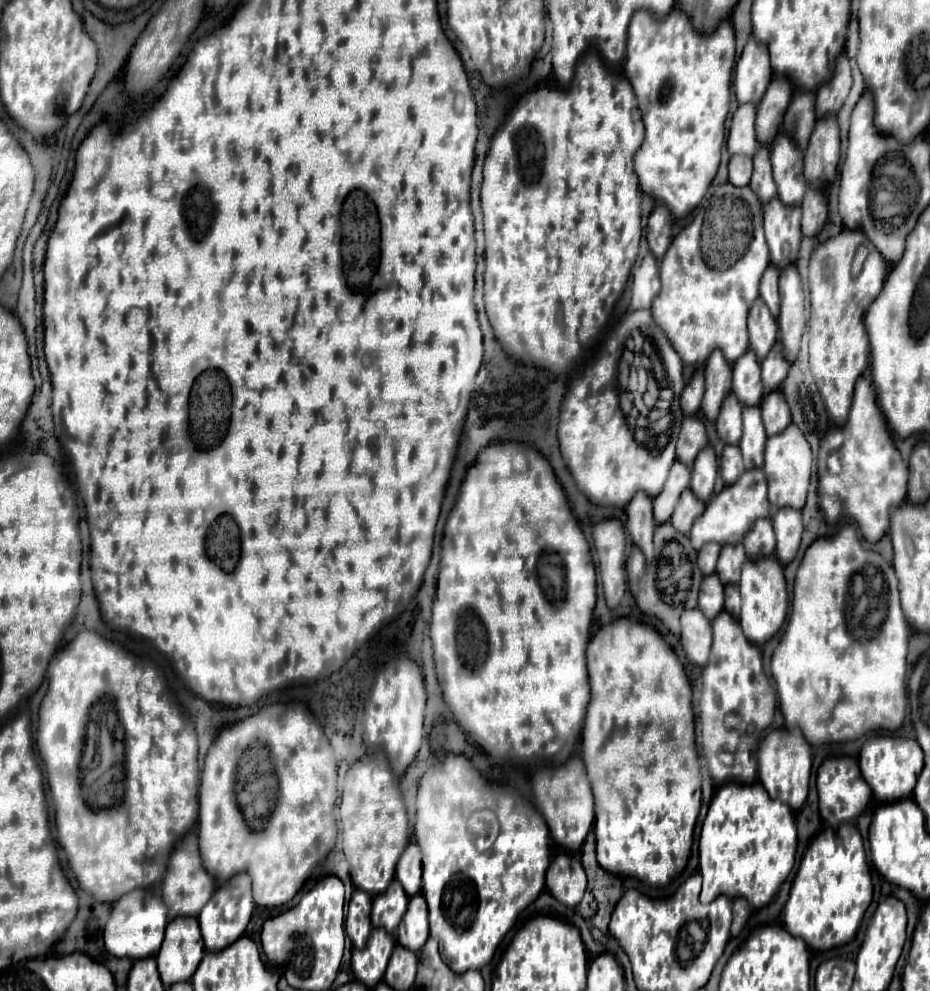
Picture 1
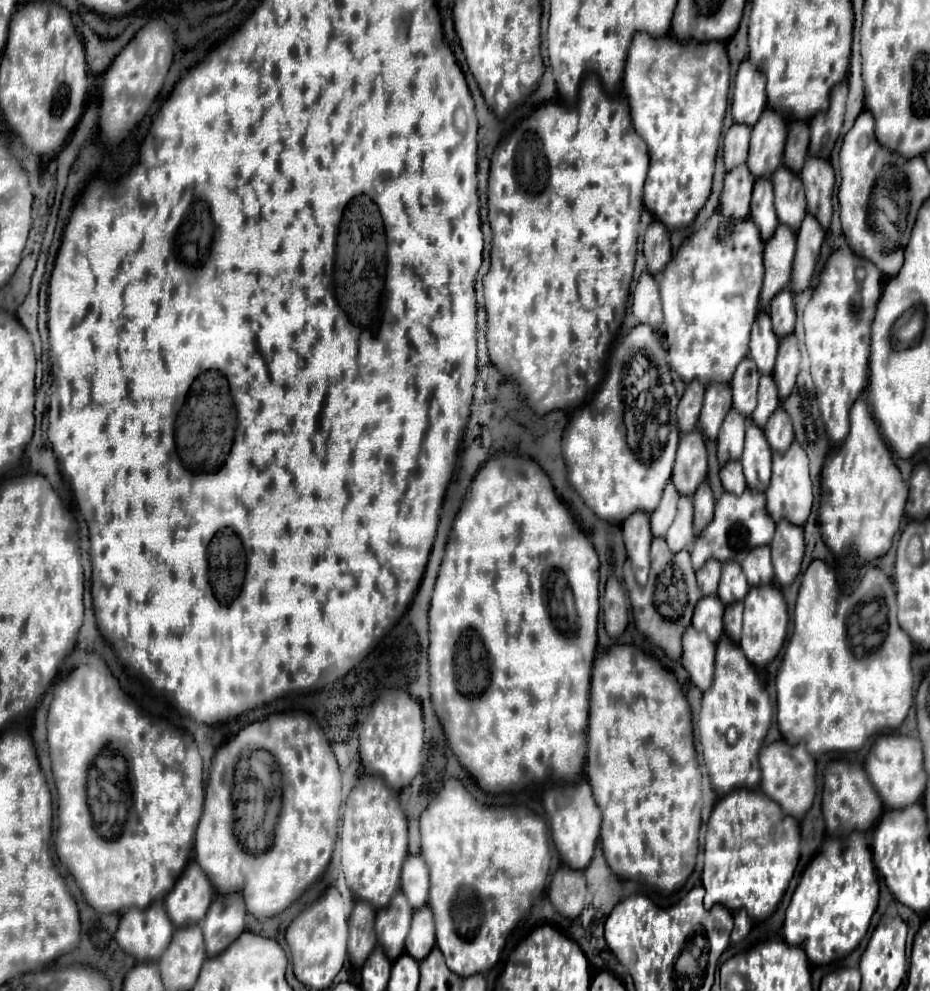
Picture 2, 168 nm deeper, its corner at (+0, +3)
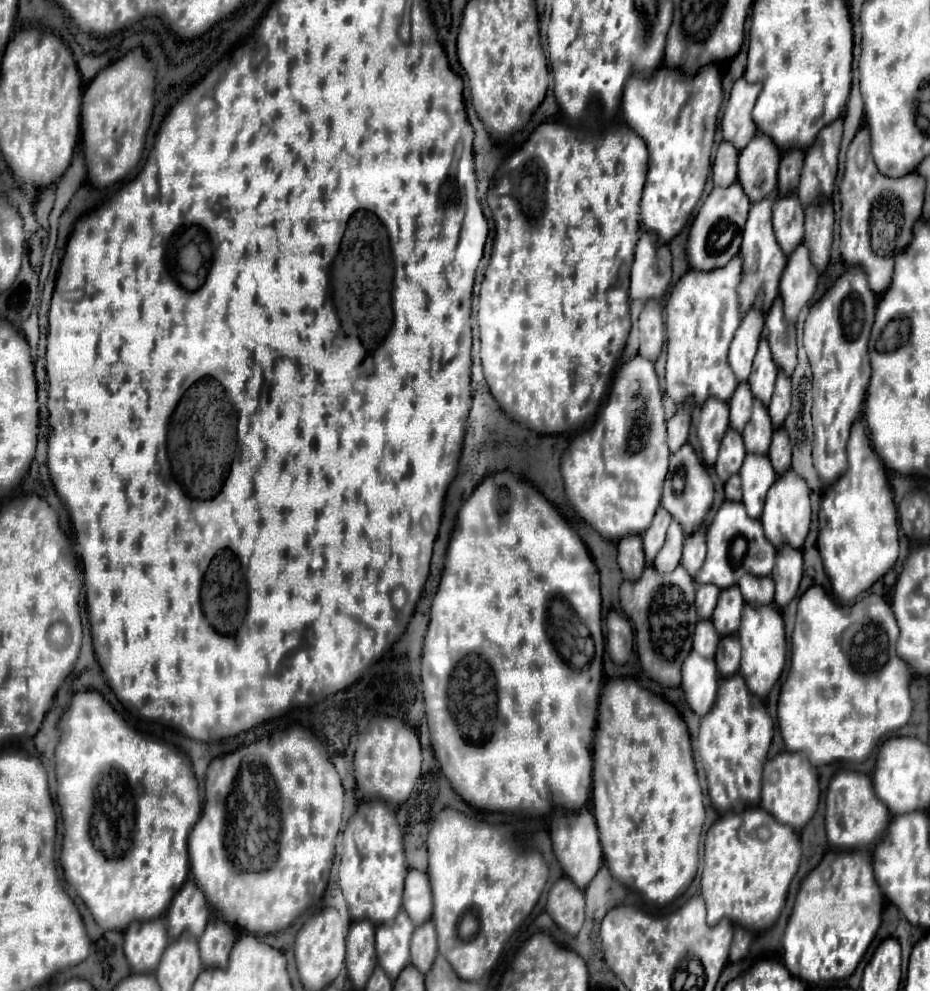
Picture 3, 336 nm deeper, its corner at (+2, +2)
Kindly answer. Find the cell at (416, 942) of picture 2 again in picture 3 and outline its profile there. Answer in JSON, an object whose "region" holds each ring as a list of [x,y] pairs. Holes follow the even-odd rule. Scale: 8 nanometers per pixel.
{"region":[[[434,922],[422,924],[422,928],[416,928],[412,936],[412,964],[422,972],[428,974],[428,970],[434,964],[434,958],[438,954],[438,942],[436,942],[436,928]]]}

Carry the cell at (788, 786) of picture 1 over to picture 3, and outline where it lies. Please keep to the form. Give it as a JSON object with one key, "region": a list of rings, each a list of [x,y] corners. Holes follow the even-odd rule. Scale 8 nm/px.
{"region":[[[782,752],[766,762],[760,806],[766,812],[770,812],[780,824],[786,824],[800,832],[814,816],[818,800],[820,800],[818,774],[816,768],[812,768],[812,764],[806,760],[806,756],[802,756],[802,752]]]}

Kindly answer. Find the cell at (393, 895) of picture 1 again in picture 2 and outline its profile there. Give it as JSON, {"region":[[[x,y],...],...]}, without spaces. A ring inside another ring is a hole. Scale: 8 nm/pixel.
{"region":[[[398,891],[388,907],[376,913],[376,937],[378,945],[386,951],[386,955],[394,961],[404,953],[404,939],[410,929],[412,907],[402,891]]]}

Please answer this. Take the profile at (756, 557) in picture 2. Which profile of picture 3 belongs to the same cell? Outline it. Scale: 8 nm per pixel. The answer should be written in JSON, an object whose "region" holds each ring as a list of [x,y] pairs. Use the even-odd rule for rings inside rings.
{"region":[[[744,576],[738,582],[738,588],[742,592],[742,598],[750,606],[762,606],[762,604],[772,604],[774,600],[774,582],[770,578],[754,578],[754,576]]]}

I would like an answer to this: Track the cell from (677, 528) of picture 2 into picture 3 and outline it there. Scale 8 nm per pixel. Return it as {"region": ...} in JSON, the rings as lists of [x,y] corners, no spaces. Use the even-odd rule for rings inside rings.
{"region":[[[674,520],[668,528],[668,536],[666,536],[666,544],[664,548],[658,552],[656,560],[654,560],[654,568],[660,574],[668,574],[672,572],[682,558],[682,546],[684,546],[684,532],[682,528],[678,528],[678,522]]]}

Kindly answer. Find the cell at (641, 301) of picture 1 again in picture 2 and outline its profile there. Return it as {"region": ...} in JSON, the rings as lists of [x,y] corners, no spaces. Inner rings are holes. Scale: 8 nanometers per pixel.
{"region":[[[642,271],[636,289],[632,293],[632,311],[640,323],[648,323],[652,329],[660,325],[662,319],[662,303],[658,283],[652,273]]]}

